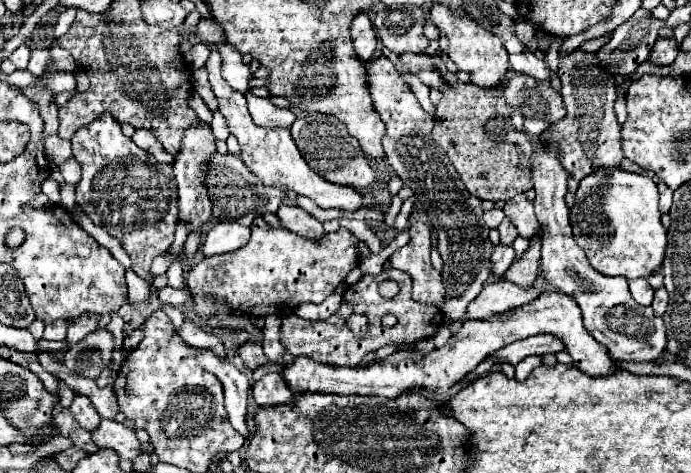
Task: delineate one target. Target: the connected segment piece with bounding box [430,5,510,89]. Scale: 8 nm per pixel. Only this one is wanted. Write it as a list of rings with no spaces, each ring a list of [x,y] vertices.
[[[432,5],[430,7],[430,19],[440,31],[440,49],[454,61],[456,69],[470,73],[470,79],[474,85],[490,89],[490,87],[500,87],[508,79],[510,63],[508,63],[508,53],[502,47],[500,39],[474,23],[468,15],[458,19],[448,7],[444,5]]]

